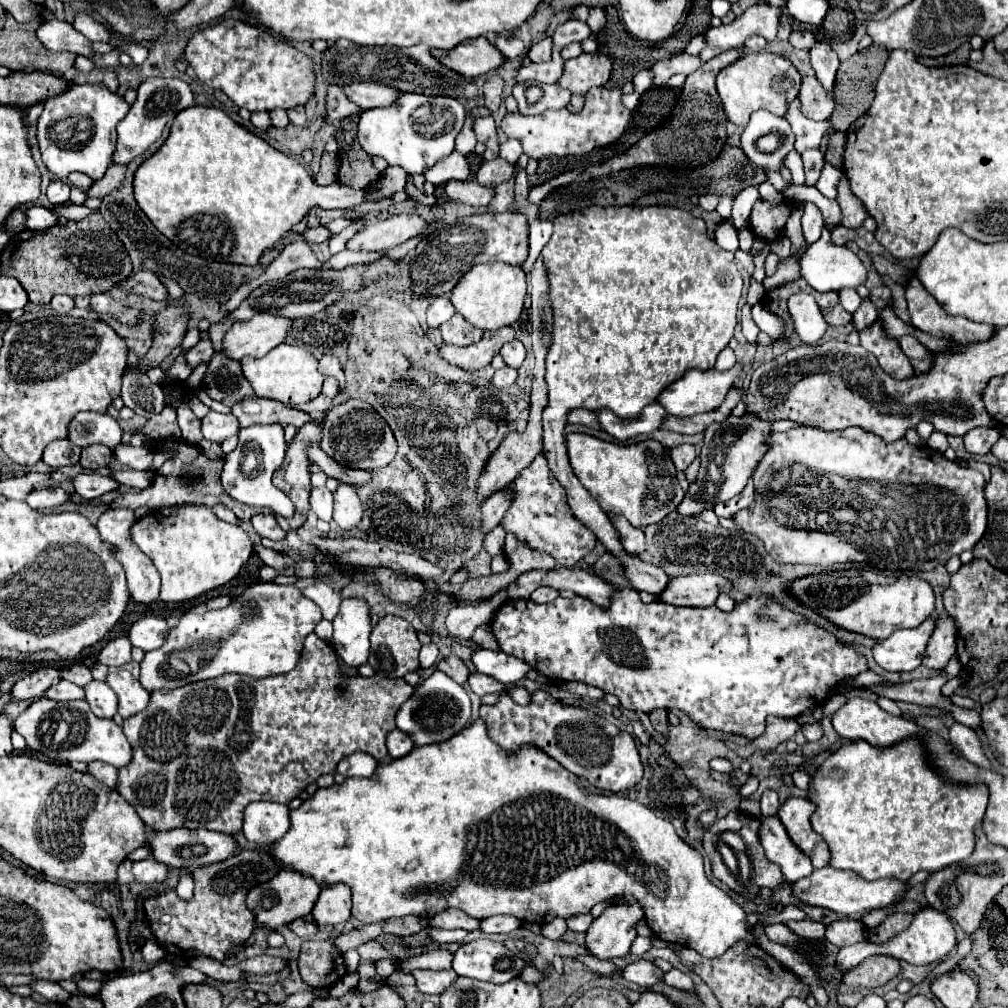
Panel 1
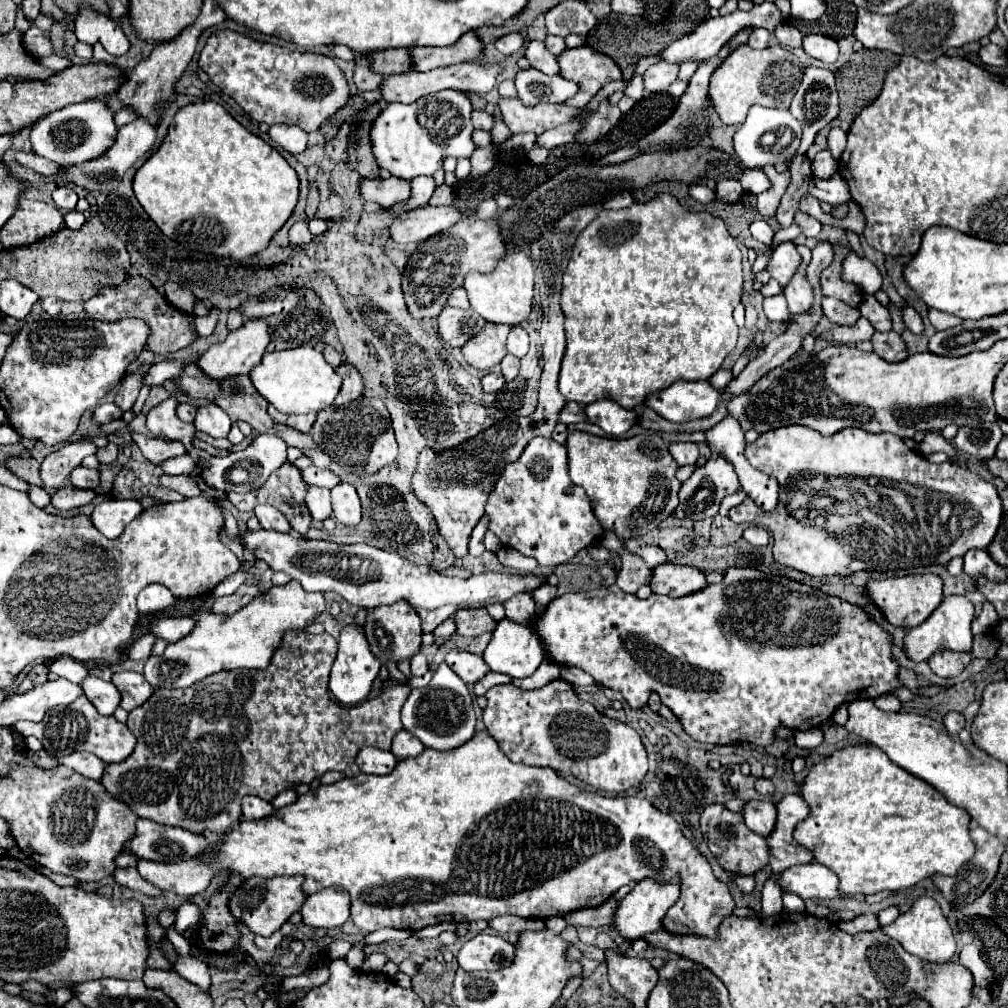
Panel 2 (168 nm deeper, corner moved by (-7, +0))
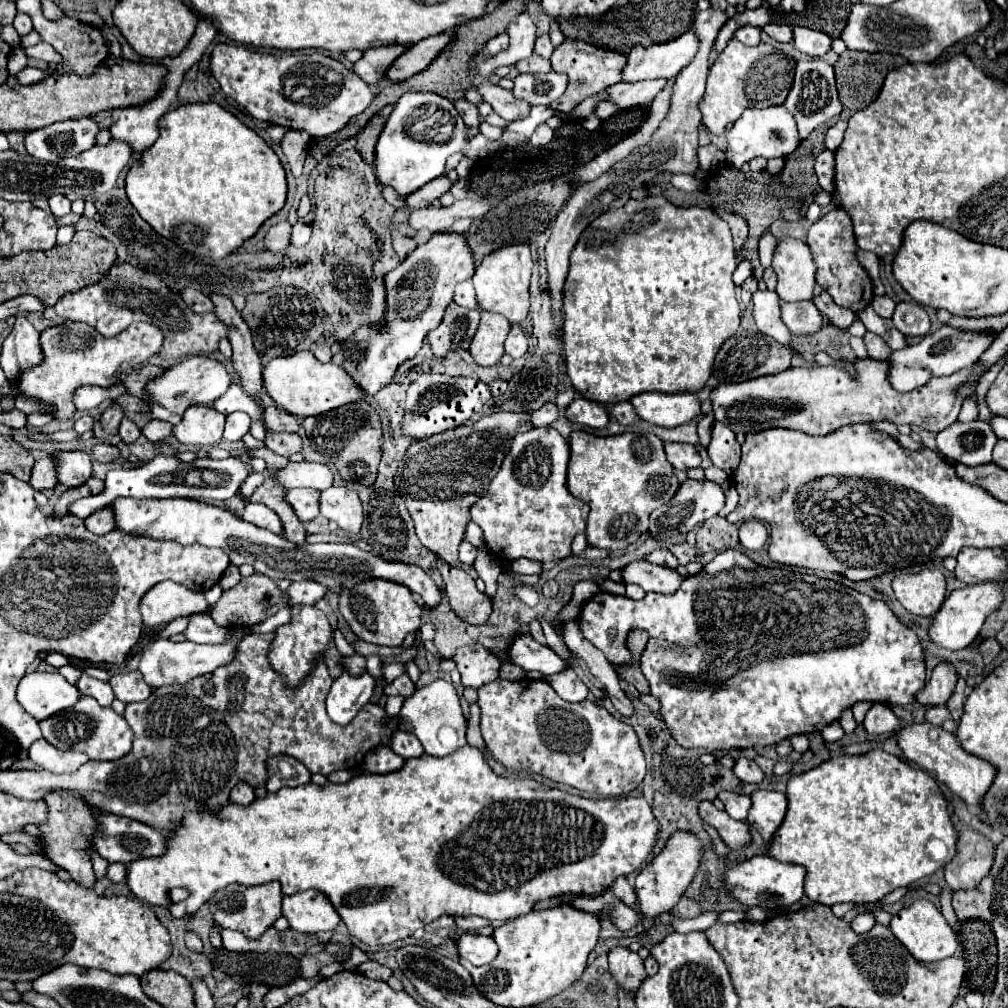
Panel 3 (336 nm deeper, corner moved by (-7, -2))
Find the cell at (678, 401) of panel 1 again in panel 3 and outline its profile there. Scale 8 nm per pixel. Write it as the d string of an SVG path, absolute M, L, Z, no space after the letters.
M641 392L631 400L637 416L649 424L663 428L677 428L691 422L701 414L699 400L695 394L663 394L663 392Z

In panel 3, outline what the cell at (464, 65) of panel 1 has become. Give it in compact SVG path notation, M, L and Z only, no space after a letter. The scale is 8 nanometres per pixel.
M441 34L441 36L429 36L417 44L413 44L411 48L407 48L393 64L391 68L385 72L385 76L393 82L401 82L405 78L415 76L417 72L425 70L431 60L451 42L451 34Z

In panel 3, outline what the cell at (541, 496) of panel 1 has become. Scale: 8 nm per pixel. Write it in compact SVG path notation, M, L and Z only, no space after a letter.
M533 428L529 432L513 436L513 444L497 472L491 480L489 490L481 496L471 508L471 520L477 522L485 532L485 544L491 552L505 560L529 558L529 560L559 560L571 554L571 540L575 534L585 532L585 520L589 514L589 506L577 498L573 498L565 486L567 478L567 462L569 462L569 442L553 428Z

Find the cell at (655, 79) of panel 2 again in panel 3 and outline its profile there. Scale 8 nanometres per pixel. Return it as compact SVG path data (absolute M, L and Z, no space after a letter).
M645 80L645 82L617 82L607 88L607 102L613 102L619 110L651 104L657 92L667 80Z

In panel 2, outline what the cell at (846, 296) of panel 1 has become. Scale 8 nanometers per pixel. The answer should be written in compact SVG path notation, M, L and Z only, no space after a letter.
M865 294L865 298L861 298L859 312L861 312L861 316L865 316L865 318L873 324L875 330L879 330L879 332L891 330L891 316L889 316L889 310L887 310L883 304L879 304L879 302L875 300L875 296Z

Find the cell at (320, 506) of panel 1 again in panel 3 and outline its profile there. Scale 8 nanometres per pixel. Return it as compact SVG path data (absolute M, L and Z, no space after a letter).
M295 488L285 494L287 504L295 510L301 522L309 522L319 514L319 492L311 488Z

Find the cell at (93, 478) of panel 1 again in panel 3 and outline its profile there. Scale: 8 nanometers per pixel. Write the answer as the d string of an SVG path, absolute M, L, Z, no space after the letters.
M55 452L49 456L57 460L57 482L65 488L81 486L91 476L91 456L87 452Z

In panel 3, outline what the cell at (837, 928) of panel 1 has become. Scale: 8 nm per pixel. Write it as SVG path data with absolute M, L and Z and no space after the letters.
M859 914L859 916L851 922L851 928L853 928L857 934L861 934L861 932L869 932L869 930L873 928L873 924L875 924L873 914Z

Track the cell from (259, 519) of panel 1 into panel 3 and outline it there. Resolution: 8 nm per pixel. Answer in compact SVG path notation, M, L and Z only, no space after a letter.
M247 504L241 518L255 524L255 526L259 526L259 528L269 530L269 532L277 532L277 534L283 532L279 516L271 508L265 508L263 504Z

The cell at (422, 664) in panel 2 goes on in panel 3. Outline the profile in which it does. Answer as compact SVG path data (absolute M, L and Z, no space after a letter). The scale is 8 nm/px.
M403 674L403 676L395 678L393 682L389 682L383 692L385 692L385 696L403 696L403 698L409 698L415 692L415 686L409 680L409 676Z

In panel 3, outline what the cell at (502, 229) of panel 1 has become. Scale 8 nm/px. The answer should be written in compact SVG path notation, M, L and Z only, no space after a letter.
M435 234L429 242L417 246L395 270L385 274L387 310L381 328L361 326L353 336L341 342L341 352L333 354L333 362L345 368L367 394L377 394L387 386L399 364L411 360L431 328L435 328L445 308L453 300L453 290L459 282L471 278L475 272L473 254L461 234Z

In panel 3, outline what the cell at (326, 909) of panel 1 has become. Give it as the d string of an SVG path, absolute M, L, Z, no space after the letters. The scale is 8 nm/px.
M317 890L283 896L283 916L287 918L289 928L301 934L335 930L341 922L327 896Z

